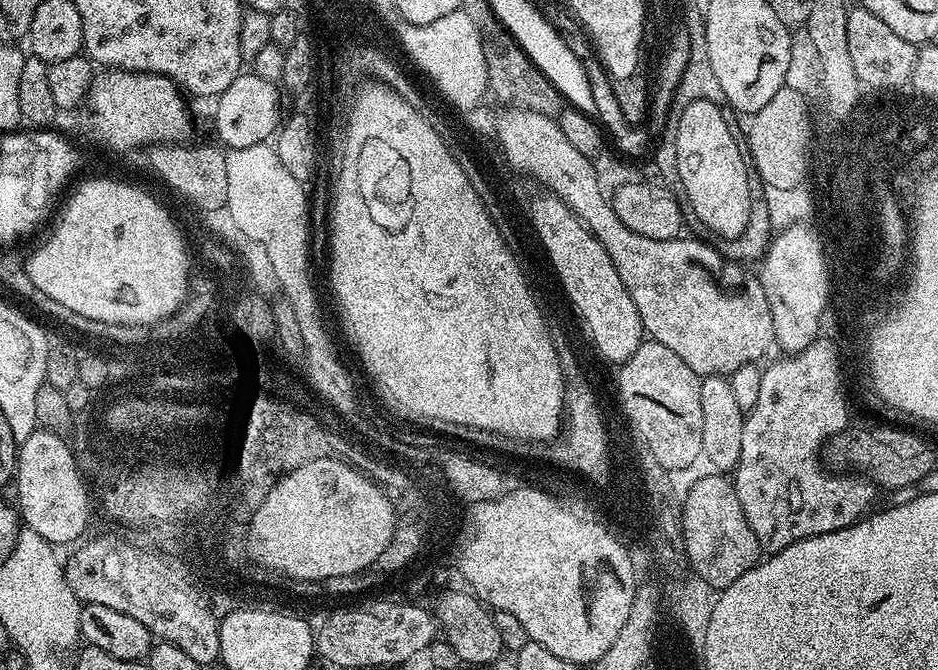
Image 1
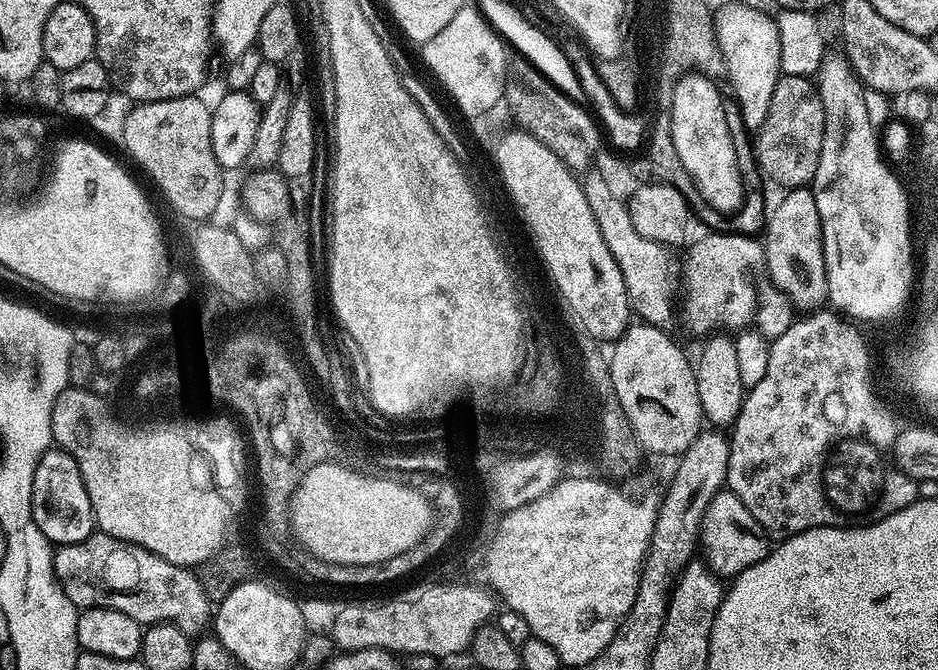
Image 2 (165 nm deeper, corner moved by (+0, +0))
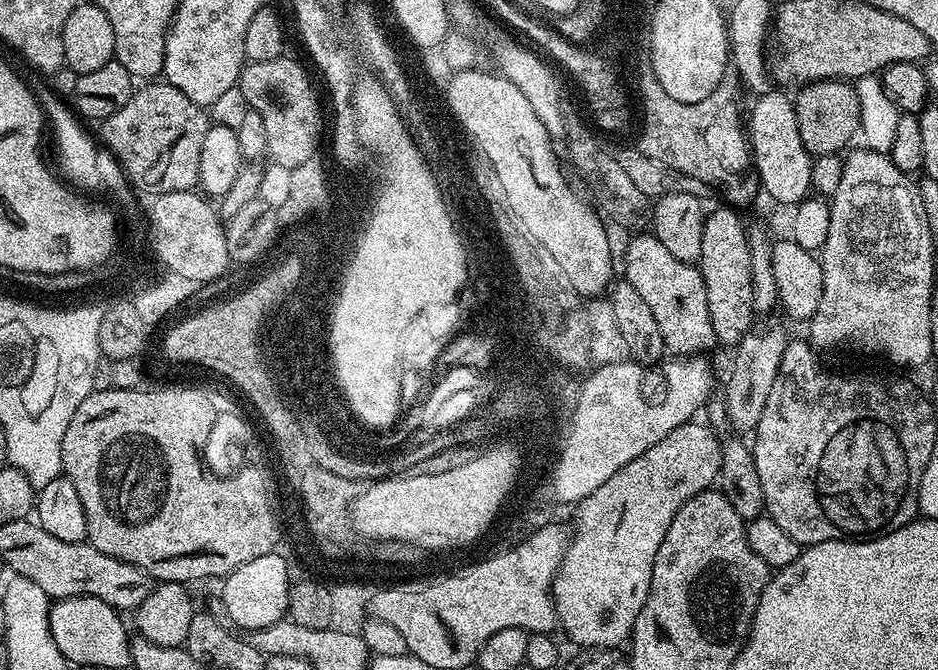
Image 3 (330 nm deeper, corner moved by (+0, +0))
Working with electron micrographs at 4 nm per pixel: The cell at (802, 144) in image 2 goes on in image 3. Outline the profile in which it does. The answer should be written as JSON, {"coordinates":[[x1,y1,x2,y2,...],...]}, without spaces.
{"coordinates":[[833,78,813,80,797,92,800,93,794,96,794,103,798,118,798,134,802,134,804,149,813,158,843,153,853,143,851,140,856,140,861,131,859,96,855,87,843,79]]}

